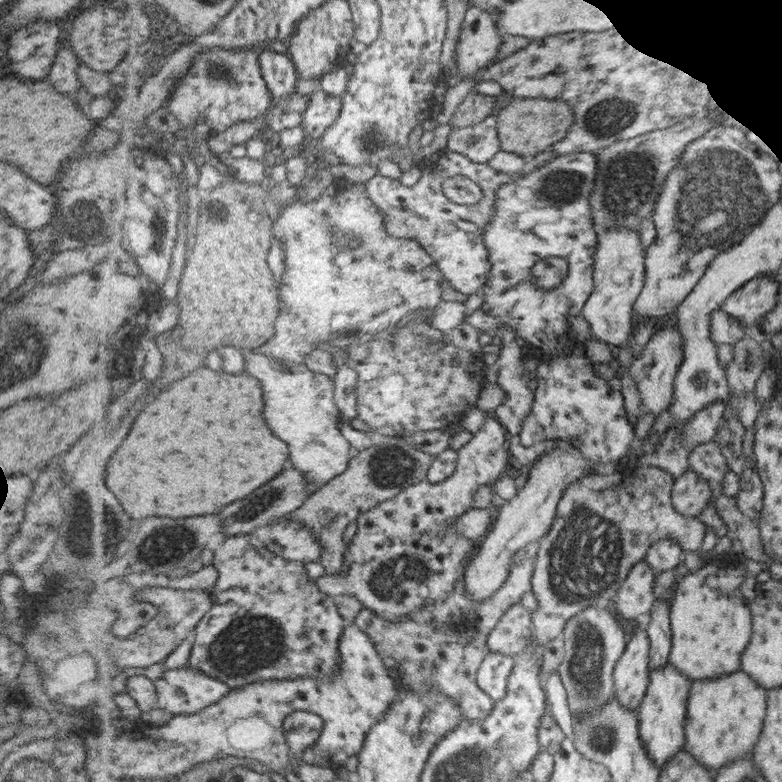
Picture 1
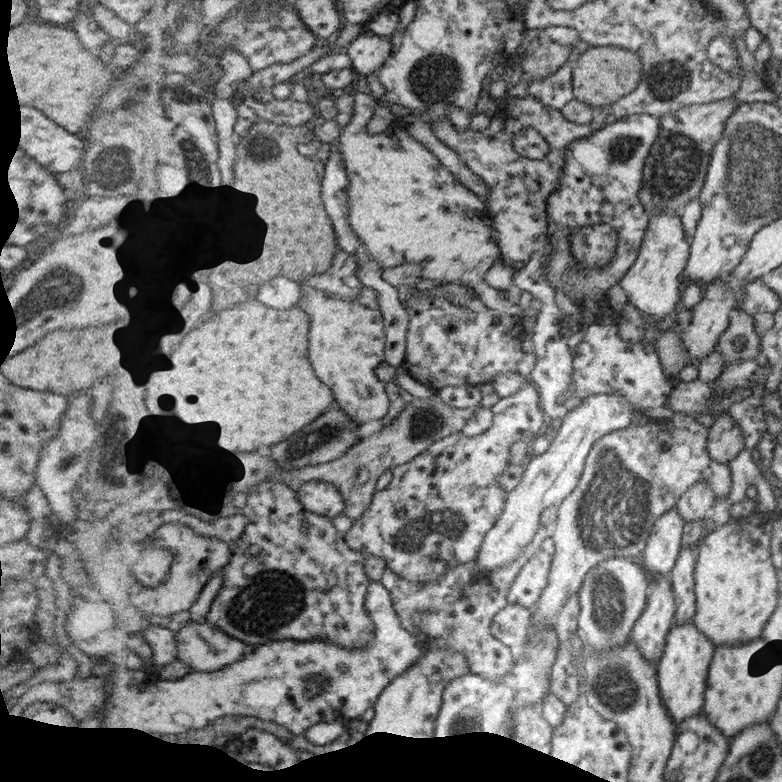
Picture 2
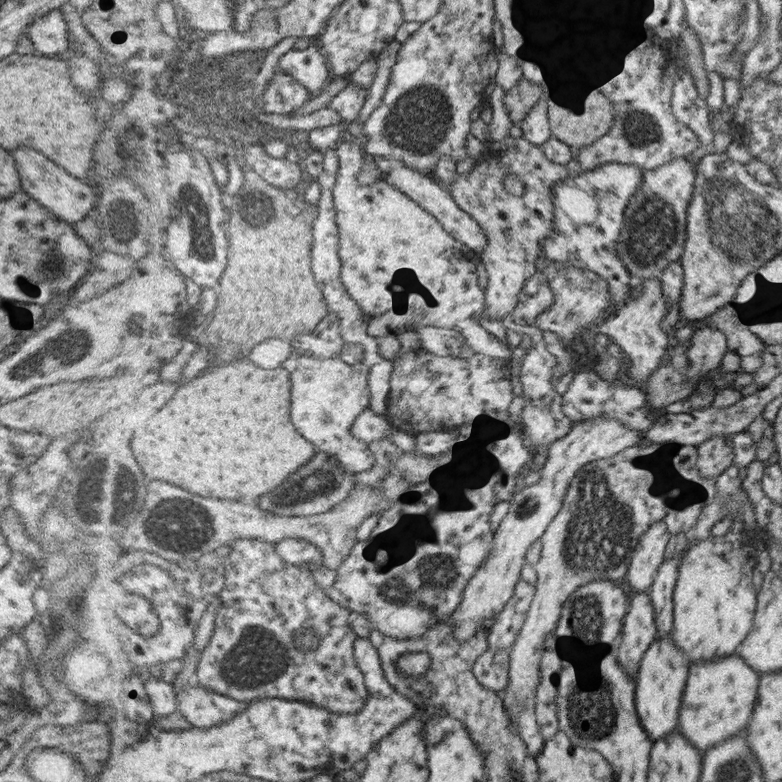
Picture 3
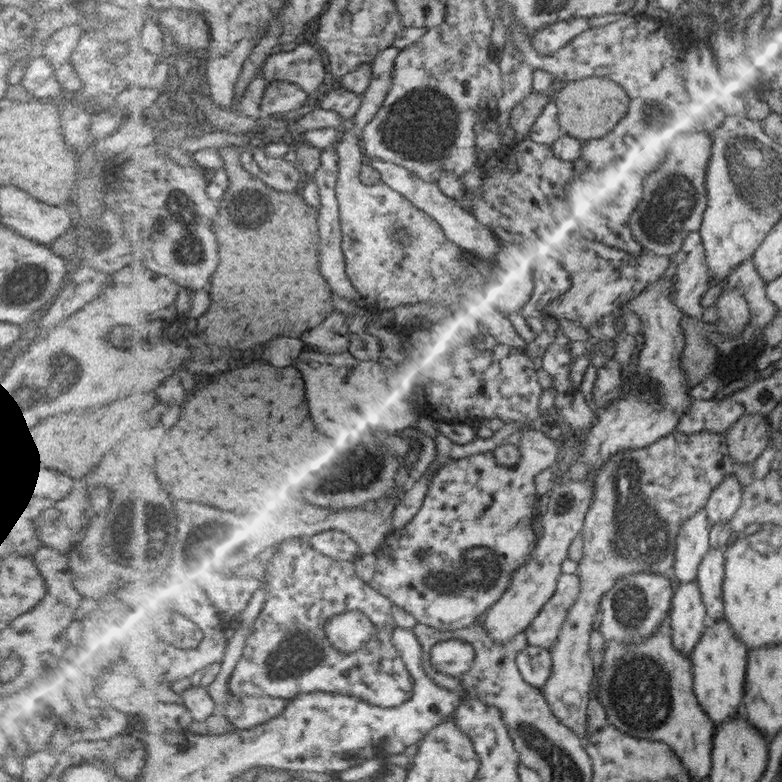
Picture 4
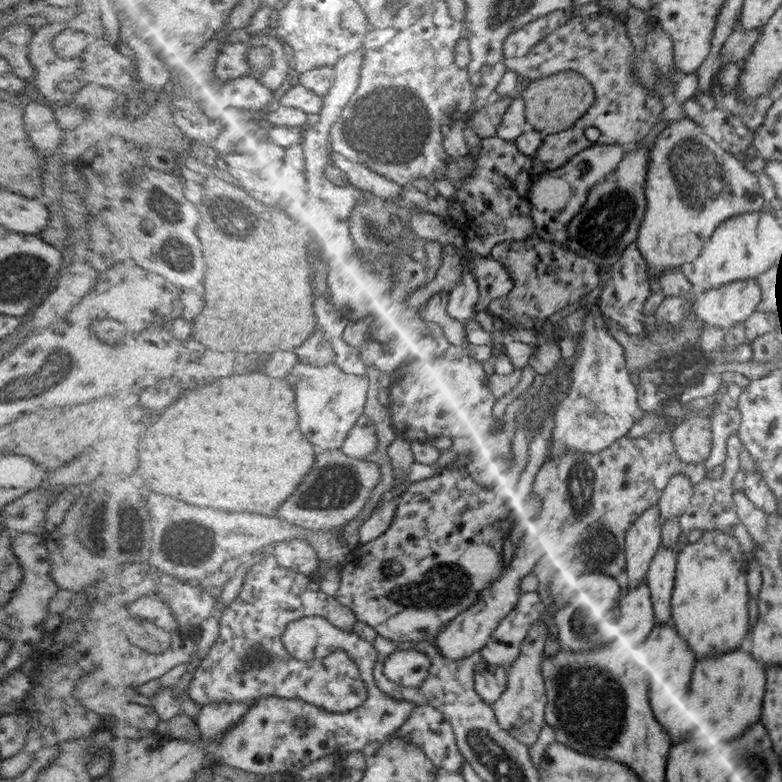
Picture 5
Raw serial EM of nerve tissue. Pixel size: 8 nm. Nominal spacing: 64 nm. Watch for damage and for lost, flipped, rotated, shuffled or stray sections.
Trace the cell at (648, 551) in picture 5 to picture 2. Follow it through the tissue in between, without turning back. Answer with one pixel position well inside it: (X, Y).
(660, 556)

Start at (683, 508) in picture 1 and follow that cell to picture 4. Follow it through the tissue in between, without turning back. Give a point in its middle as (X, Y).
(748, 438)

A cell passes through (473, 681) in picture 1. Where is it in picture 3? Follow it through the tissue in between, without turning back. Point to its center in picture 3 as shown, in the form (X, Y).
(515, 776)

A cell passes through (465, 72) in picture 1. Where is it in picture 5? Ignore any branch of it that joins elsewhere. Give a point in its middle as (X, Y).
(521, 43)

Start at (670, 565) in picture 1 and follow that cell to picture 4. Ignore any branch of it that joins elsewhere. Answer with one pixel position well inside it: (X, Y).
(722, 507)

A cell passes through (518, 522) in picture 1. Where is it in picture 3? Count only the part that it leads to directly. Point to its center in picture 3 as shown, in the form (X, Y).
(533, 508)

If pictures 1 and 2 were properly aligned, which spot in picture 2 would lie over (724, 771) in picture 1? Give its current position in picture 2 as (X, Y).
(737, 747)

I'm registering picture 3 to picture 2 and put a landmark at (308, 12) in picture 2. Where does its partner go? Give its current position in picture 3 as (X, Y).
(293, 66)

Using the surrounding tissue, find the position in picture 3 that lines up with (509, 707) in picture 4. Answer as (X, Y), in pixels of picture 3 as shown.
(465, 718)

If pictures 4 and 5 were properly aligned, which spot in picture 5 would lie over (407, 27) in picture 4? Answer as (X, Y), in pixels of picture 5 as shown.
(371, 27)

